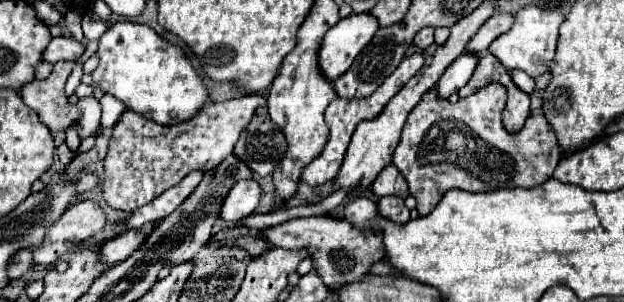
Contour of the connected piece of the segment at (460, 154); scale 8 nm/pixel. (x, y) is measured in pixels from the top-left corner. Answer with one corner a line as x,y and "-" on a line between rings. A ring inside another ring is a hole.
489,84
481,92
471,94
469,98
461,98
451,104
449,100
441,100
435,96
435,90
429,90
423,100
409,114
401,140
395,152
395,166
407,178
411,196
417,200
419,216
431,214
443,194
451,188
463,188
469,192
483,192
495,188
535,188
551,178
557,162
561,160
559,144
555,144
555,132
547,124
543,114
531,114
523,128
513,134
503,126
503,108
505,108
505,88
501,84

